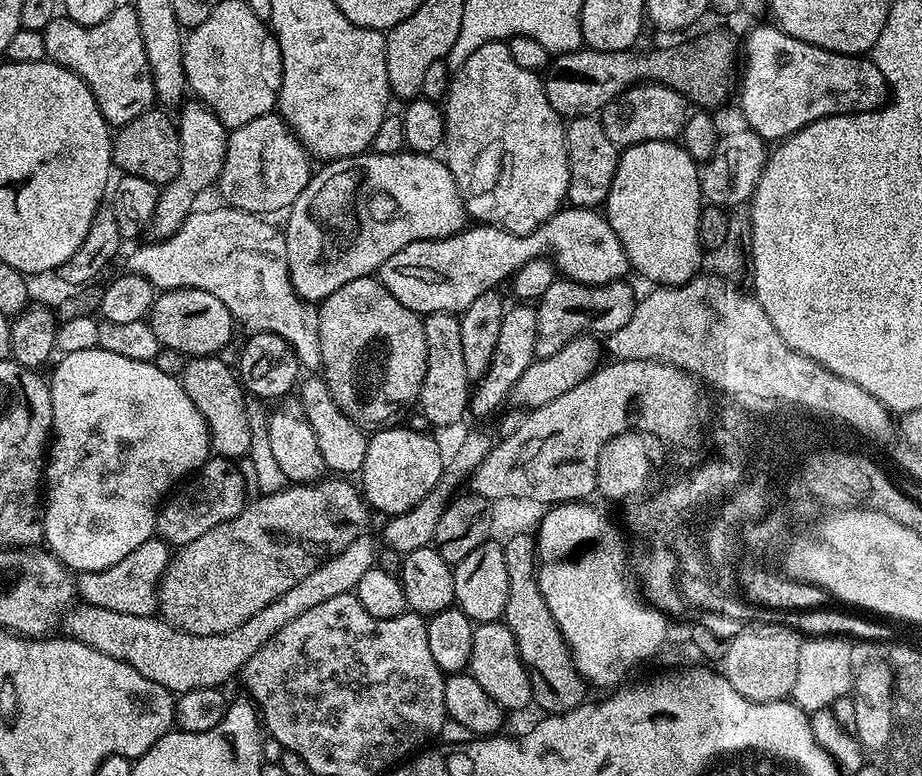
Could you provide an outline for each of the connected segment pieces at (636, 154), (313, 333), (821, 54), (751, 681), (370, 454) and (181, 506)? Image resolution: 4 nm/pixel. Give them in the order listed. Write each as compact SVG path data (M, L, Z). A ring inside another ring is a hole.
M671 140L642 142L621 151L618 170L606 201L606 215L614 234L618 234L618 242L622 242L626 250L629 265L635 271L637 268L646 279L653 280L653 285L685 284L701 271L702 249L698 238L698 218L702 207L700 174L698 161Z
M219 206L209 212L194 210L182 222L176 232L172 232L165 240L152 240L132 252L128 260L127 271L134 276L145 276L153 288L160 292L169 292L179 288L206 290L206 294L214 294L226 310L230 310L233 321L249 333L265 332L278 334L294 350L301 369L316 370L320 368L322 358L322 342L318 342L319 307L315 303L301 298L294 290L288 273L286 258L286 238L279 227L271 224L271 219L254 212L244 212L241 208Z
M760 24L757 28L750 29L748 37L742 40L742 71L738 76L738 96L740 92L740 112L744 115L743 123L751 128L752 131L758 133L765 142L779 142L785 136L792 136L798 130L807 127L810 122L821 120L827 116L845 116L846 114L858 114L859 112L872 112L875 108L884 107L890 96L890 86L886 82L882 70L878 70L878 66L867 55L847 56L830 50L822 50L818 46L810 46L810 42L802 42L798 38L786 34L779 26L769 24Z
M766 624L758 630L752 628L727 641L724 656L720 661L720 672L730 686L751 701L776 701L787 699L795 685L798 670L798 634L786 625Z
M384 426L373 431L368 438L366 446L366 462L362 462L358 473L358 484L366 500L376 509L385 512L385 517L401 515L416 508L426 497L426 494L433 490L439 481L440 475L445 470L445 457L440 457L440 448L436 440L428 432L419 432L407 426L392 428L396 426Z
M213 455L205 460L195 475L184 482L189 484L181 483L161 503L156 513L155 535L169 546L183 546L194 542L194 538L202 538L206 530L238 515L245 506L246 497L244 497L244 476L236 467L233 461L226 460L222 456Z

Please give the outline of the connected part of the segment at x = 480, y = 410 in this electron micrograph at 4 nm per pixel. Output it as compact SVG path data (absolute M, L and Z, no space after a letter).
M516 302L505 311L502 318L502 330L498 330L498 346L494 346L494 358L490 358L490 366L482 379L475 381L474 387L470 392L470 412L476 416L492 416L505 407L505 402L512 395L512 388L518 382L523 371L530 367L532 362L537 359L536 339L538 338L538 318L536 317L536 308L528 302Z

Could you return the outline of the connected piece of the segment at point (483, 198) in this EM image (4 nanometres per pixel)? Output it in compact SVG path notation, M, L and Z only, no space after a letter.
M492 40L488 44L478 46L478 50L474 50L474 54L470 54L470 58L466 58L466 62L462 62L462 66L455 69L442 107L444 109L442 156L450 174L454 174L454 182L458 182L460 196L464 199L464 210L473 221L482 224L495 224L498 228L505 228L508 232L516 232L520 236L524 236L527 232L533 232L534 229L545 224L554 213L560 211L568 195L568 151L564 137L566 124L554 110L554 106L550 106L550 98L546 98L543 79L535 72L522 70L522 66L518 66L518 62L514 62L510 58L507 43Z

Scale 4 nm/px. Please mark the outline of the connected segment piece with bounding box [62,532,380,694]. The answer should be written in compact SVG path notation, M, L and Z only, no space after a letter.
M368 532L360 533L346 550L324 560L314 571L306 574L301 582L292 586L274 602L258 610L257 614L228 630L222 635L194 635L178 630L174 625L159 615L139 616L138 614L118 614L118 610L102 610L102 606L73 603L64 613L62 632L65 637L94 646L126 666L134 666L138 674L166 686L174 694L181 694L194 689L221 687L222 683L243 669L250 657L257 653L262 645L273 637L287 622L292 622L306 610L313 609L321 602L338 594L355 591L367 570L377 565L379 541Z

